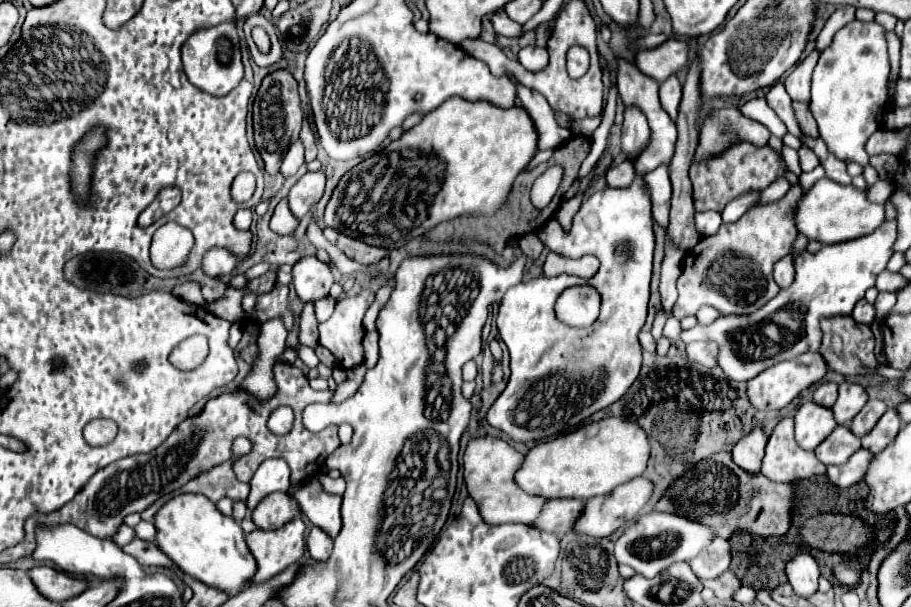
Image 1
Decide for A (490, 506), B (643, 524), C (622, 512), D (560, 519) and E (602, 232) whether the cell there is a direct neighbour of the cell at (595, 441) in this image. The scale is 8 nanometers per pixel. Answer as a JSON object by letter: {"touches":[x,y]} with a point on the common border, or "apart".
{"A":{"touches":[520,487]},"B":"apart","C":{"touches":[613,489]},"D":{"touches":[565,498]},"E":{"touches":[556,436]}}

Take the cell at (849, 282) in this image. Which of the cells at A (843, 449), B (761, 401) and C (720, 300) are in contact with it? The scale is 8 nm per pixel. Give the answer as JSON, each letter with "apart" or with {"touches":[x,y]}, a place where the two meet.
{"A":"apart","B":{"touches":[782,361]},"C":{"touches":[753,310]}}

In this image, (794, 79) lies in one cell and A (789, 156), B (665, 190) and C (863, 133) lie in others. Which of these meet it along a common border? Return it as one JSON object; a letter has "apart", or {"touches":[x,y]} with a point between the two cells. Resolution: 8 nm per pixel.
{"A":"apart","B":"apart","C":{"touches":[811,76]}}

